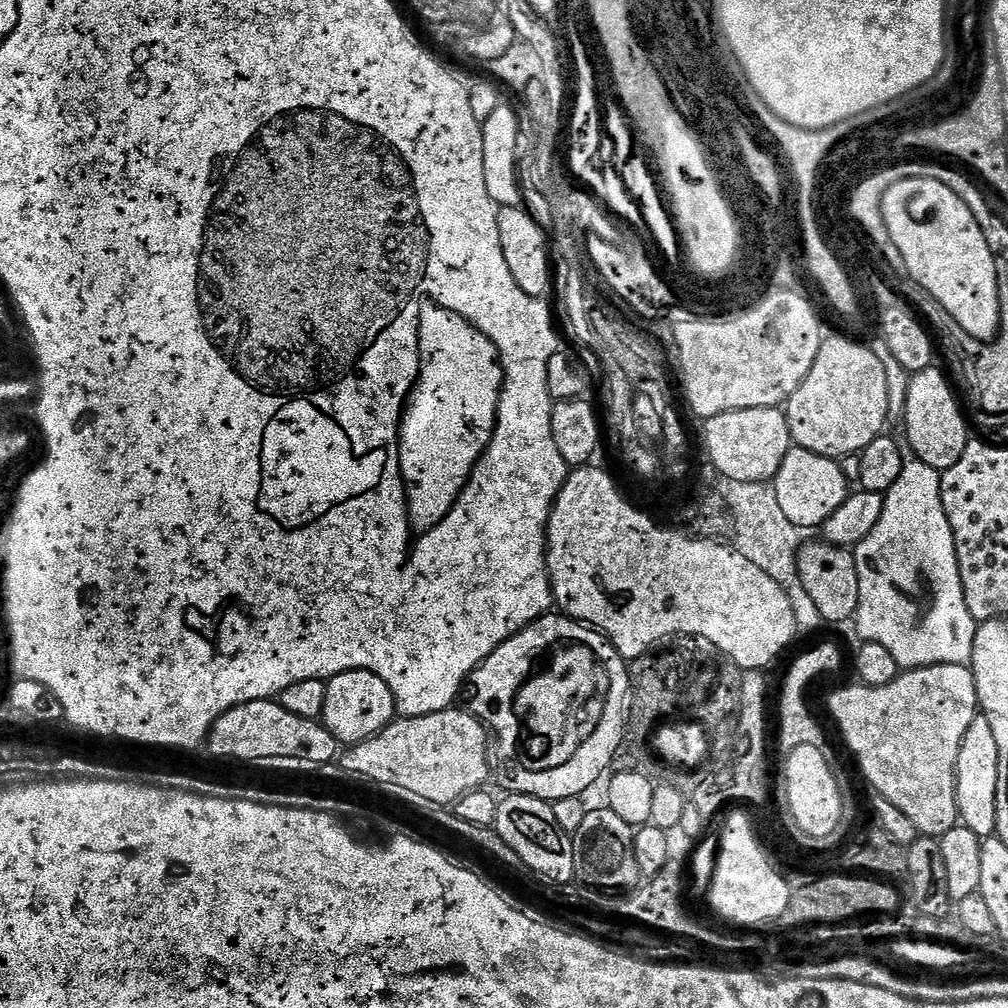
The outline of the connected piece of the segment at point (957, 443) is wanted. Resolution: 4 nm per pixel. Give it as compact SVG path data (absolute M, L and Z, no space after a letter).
M930 367L911 377L902 426L905 434L908 435L905 437L912 448L912 456L941 473L954 466L958 458L962 458L962 450L966 450L970 433L968 433L968 424L960 413L960 404L956 401L947 378L938 368Z

